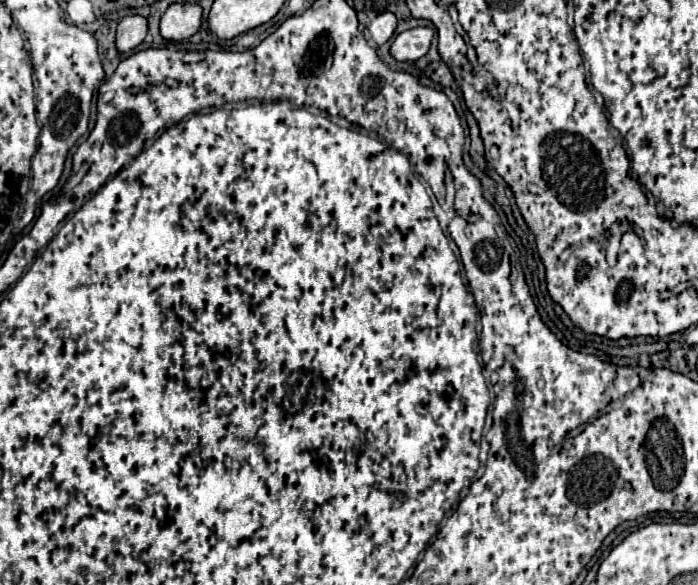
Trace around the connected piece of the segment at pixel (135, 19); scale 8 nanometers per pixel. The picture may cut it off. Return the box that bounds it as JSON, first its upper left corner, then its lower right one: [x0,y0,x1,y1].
[116,16,148,52]

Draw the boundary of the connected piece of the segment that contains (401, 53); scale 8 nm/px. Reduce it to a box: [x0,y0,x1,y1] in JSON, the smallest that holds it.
[390,28,432,62]

